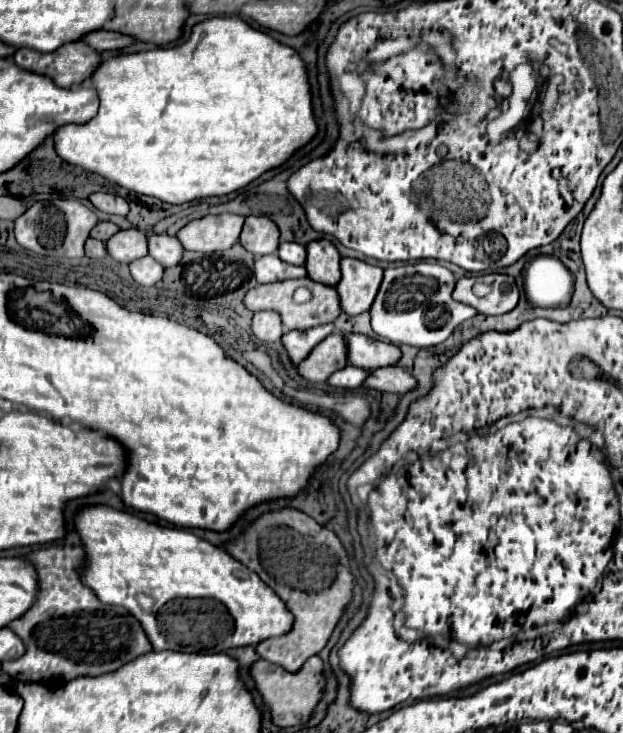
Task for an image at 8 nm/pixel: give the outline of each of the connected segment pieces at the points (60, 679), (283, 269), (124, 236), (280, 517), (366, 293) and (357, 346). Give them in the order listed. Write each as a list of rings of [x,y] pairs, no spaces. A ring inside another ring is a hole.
[[[50,545],[26,557],[38,567],[42,589],[34,607],[10,623],[10,629],[26,643],[26,655],[22,659],[2,663],[2,669],[12,675],[14,681],[62,685],[74,677],[112,673],[134,661],[134,657],[152,651],[140,621],[128,609],[98,601],[94,591],[82,585],[84,555],[86,551],[82,547]]]
[[[274,253],[274,255],[256,257],[254,273],[256,273],[258,283],[276,283],[276,281],[286,281],[286,279],[306,277],[306,267],[296,267],[296,265],[284,263]]]
[[[140,229],[118,231],[108,243],[108,255],[120,263],[132,263],[134,259],[148,255],[148,239]]]
[[[280,509],[262,515],[244,531],[244,535],[228,543],[226,551],[258,573],[294,613],[294,629],[288,635],[262,641],[256,647],[256,653],[262,659],[296,673],[306,659],[318,655],[326,647],[334,627],[352,601],[354,575],[344,545],[330,529],[316,523],[312,517],[296,509]]]
[[[342,259],[342,279],[336,285],[342,311],[348,315],[360,315],[370,311],[382,277],[382,267],[368,265],[360,259]]]
[[[346,335],[348,341],[348,361],[356,367],[362,369],[380,369],[380,367],[390,367],[396,365],[402,357],[400,347],[384,341],[370,339],[366,335]]]

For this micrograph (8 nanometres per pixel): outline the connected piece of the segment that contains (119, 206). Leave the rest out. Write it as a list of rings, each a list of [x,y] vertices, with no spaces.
[[[94,193],[94,195],[90,195],[90,203],[92,203],[96,209],[100,209],[100,211],[104,211],[104,213],[112,213],[112,215],[122,215],[122,217],[126,217],[128,211],[130,211],[126,199],[122,199],[120,195]]]

